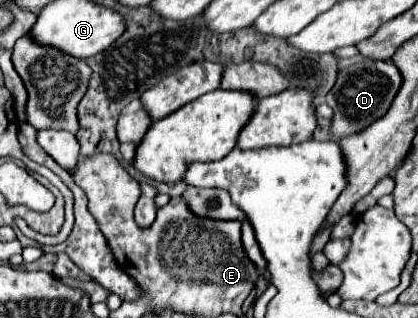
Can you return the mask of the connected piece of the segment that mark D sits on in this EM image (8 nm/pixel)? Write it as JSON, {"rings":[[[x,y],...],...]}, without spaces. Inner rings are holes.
{"rings":[[[365,59],[339,71],[337,83],[327,93],[327,105],[333,109],[329,131],[335,137],[335,141],[341,141],[341,137],[345,135],[363,131],[365,127],[381,119],[389,111],[399,87],[401,87],[401,73],[391,61]]]}

